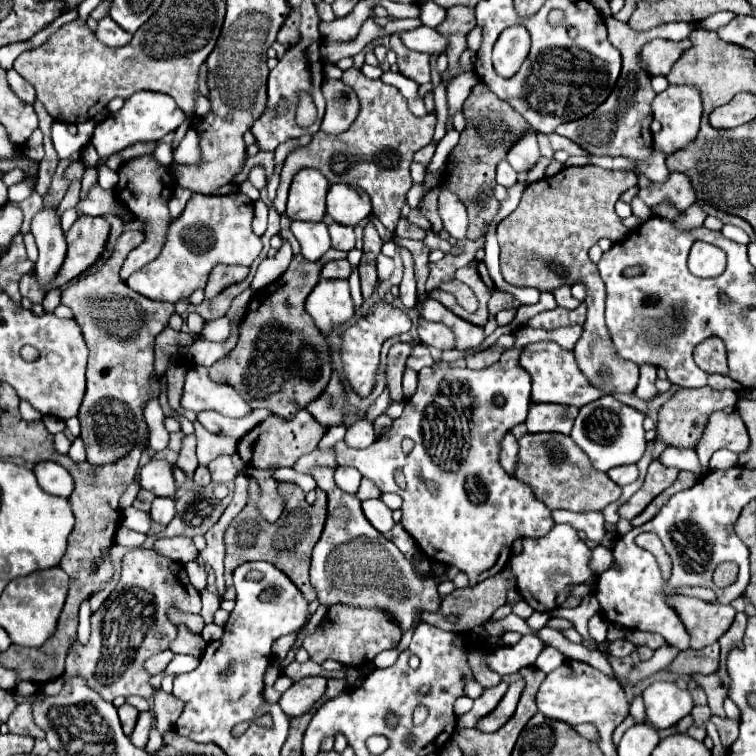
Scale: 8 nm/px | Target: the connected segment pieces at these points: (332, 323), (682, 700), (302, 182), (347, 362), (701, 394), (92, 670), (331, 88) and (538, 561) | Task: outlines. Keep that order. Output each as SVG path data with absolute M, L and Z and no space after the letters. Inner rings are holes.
M320 281L306 299L306 311L320 333L330 339L330 331L354 315L348 281Z
M656 681L642 693L646 705L646 717L658 729L668 729L676 725L694 707L688 689L680 689L676 683Z
M304 169L294 175L288 193L286 215L294 221L322 221L326 215L326 193L330 183L318 169Z
M378 303L368 317L362 317L356 325L352 325L350 329L344 331L344 343L342 343L342 363L344 363L344 371L346 371L346 379L352 385L354 393L358 393L360 397L366 397L376 381L376 369L378 369L378 355L380 355L380 347L386 339L396 337L400 333L410 331L412 323L410 317L394 307L394 305L386 305L386 303Z
M678 389L658 411L656 431L658 439L662 439L668 447L686 447L696 449L698 441L702 439L702 433L706 429L708 417L714 411L720 411L724 407L736 405L736 391L714 391L714 389Z
M136 547L128 551L122 559L120 581L90 617L92 633L88 643L82 645L80 641L74 641L68 649L62 679L82 677L86 685L106 701L112 701L118 695L140 695L150 699L154 687L150 685L150 673L144 663L148 657L168 649L178 635L176 625L168 619L170 607L180 611L200 611L200 593L190 585L184 567L158 555L154 549Z
M326 79L322 85L322 93L326 99L326 115L322 121L322 131L334 135L346 131L358 115L356 93L340 79Z
M554 525L548 535L534 539L524 539L524 547L518 555L510 557L510 571L516 577L516 587L520 595L528 601L534 611L552 611L564 603L572 583L582 583L592 577L588 569L590 547L578 537L572 525Z

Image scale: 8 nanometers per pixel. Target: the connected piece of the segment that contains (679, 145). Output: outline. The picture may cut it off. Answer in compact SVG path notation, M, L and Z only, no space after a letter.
M670 85L666 91L656 95L652 103L652 113L654 119L662 123L662 129L654 133L654 147L664 155L670 155L676 149L686 149L690 141L694 143L700 127L700 115L702 115L700 89L696 85Z

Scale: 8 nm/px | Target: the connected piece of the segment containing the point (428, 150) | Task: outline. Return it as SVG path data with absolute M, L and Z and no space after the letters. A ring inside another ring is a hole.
M432 141L432 143L428 143L427 146L420 149L414 154L414 162L421 163L426 167L426 165L428 165L428 163L431 161L435 149L436 145L434 144L434 141Z

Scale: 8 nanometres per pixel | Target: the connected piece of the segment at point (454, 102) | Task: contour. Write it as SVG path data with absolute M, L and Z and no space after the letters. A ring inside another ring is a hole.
M466 73L466 75L458 75L452 81L448 81L446 85L446 101L448 101L448 123L446 123L446 131L450 131L452 127L452 119L454 115L462 109L462 103L466 101L472 85L478 83L476 73Z

